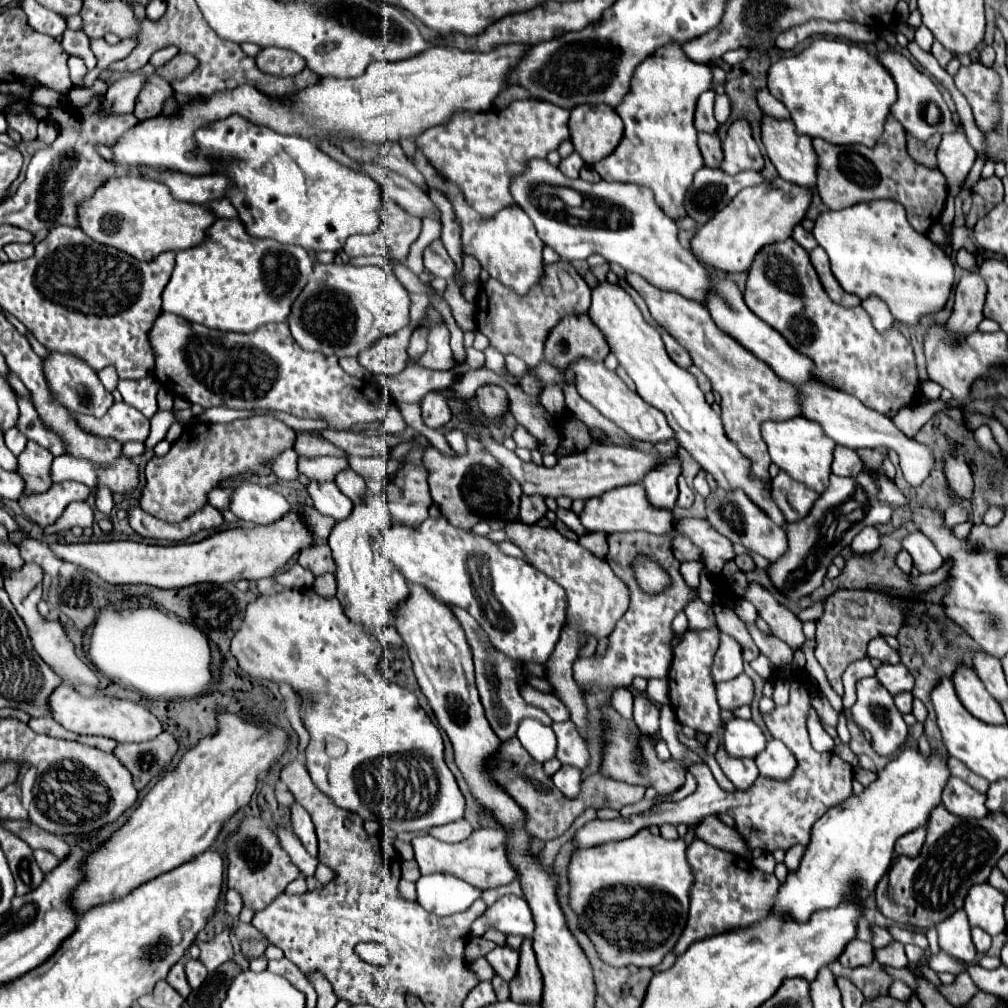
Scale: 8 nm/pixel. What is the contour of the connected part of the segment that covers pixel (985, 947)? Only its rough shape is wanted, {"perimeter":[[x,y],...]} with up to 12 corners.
{"perimeter":[[972,928],[978,954],[990,950],[992,938],[980,928]]}

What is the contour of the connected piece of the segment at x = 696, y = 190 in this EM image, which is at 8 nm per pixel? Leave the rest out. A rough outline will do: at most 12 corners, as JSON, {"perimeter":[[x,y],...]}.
{"perimeter":[[702,168],[684,198],[686,214],[706,224],[758,172]]}

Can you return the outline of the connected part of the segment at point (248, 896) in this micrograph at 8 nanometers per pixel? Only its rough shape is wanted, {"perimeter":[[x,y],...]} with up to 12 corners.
{"perimeter":[[260,818],[226,840],[228,888],[262,910],[302,878]]}

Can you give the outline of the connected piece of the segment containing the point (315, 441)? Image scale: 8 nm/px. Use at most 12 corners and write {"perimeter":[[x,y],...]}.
{"perimeter":[[300,432],[292,446],[300,456],[346,456],[312,432]]}

